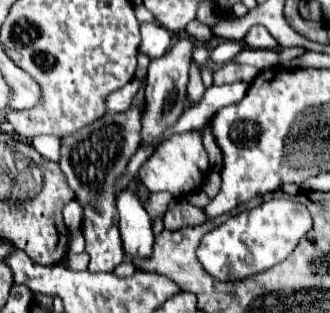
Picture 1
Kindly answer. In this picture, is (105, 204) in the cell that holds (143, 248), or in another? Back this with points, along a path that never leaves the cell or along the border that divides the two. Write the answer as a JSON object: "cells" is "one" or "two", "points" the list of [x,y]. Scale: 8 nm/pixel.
{"cells":"two","points":[[120,190],[116,206],[120,217],[118,226],[125,259]]}

